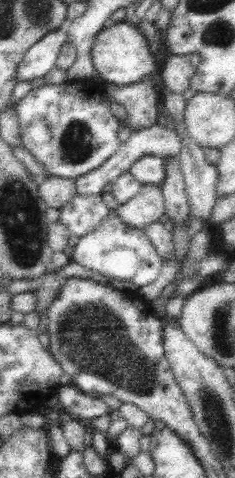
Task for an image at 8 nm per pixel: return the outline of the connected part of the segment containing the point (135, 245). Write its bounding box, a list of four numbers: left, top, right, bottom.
[73,210,162,288]

